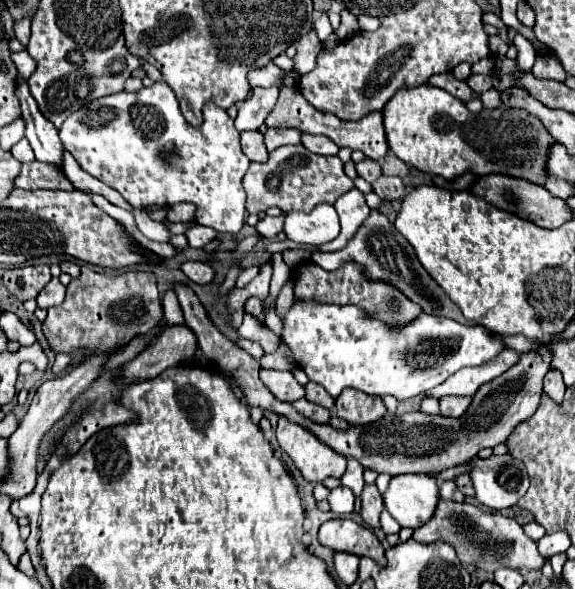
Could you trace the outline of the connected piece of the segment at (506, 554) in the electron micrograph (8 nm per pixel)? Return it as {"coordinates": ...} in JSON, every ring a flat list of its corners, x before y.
{"coordinates":[[441,499,437,503,433,517,423,527,415,529,413,539,421,543,433,543,441,539,457,551,461,563,473,565,485,571,497,571,499,567,541,569,541,565,545,563,545,559,537,551,537,543,523,533,523,527,515,519,489,513,471,503,457,503,457,501]]}

